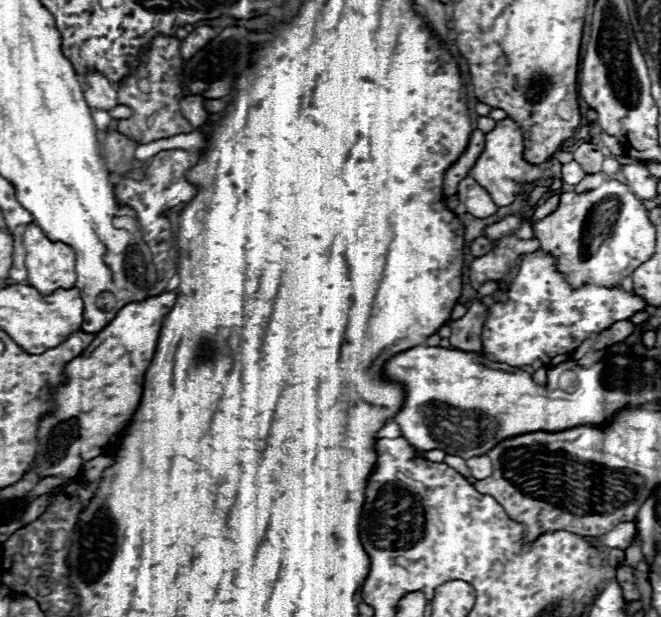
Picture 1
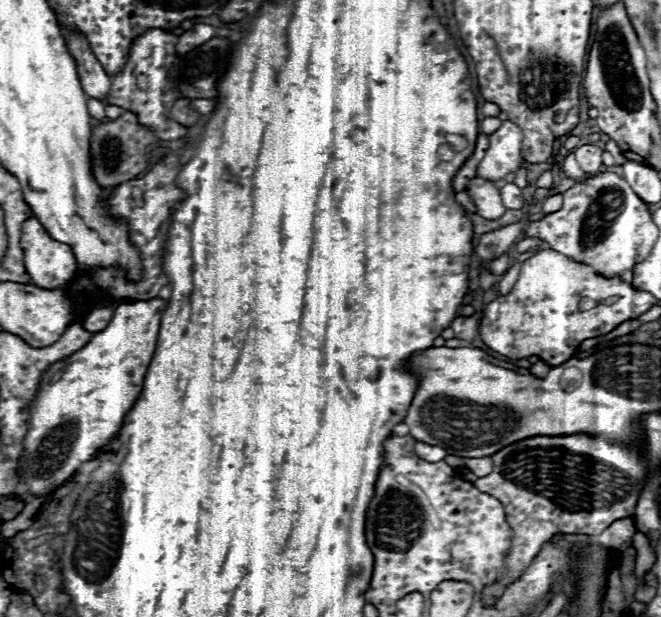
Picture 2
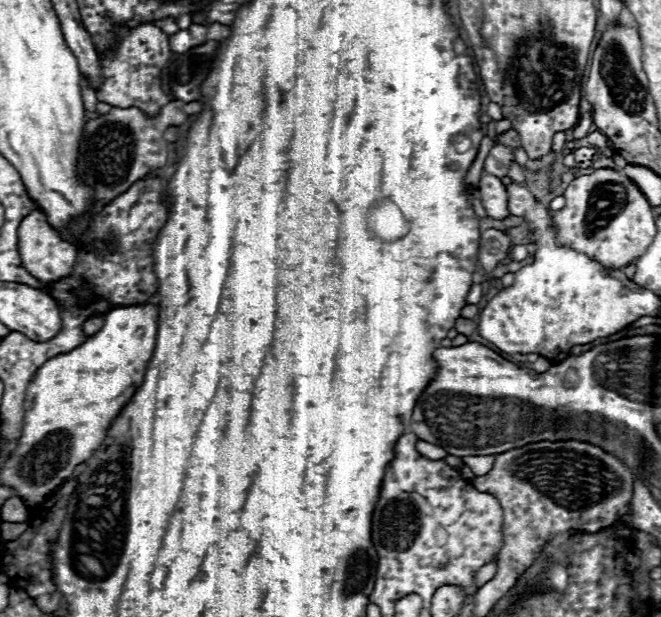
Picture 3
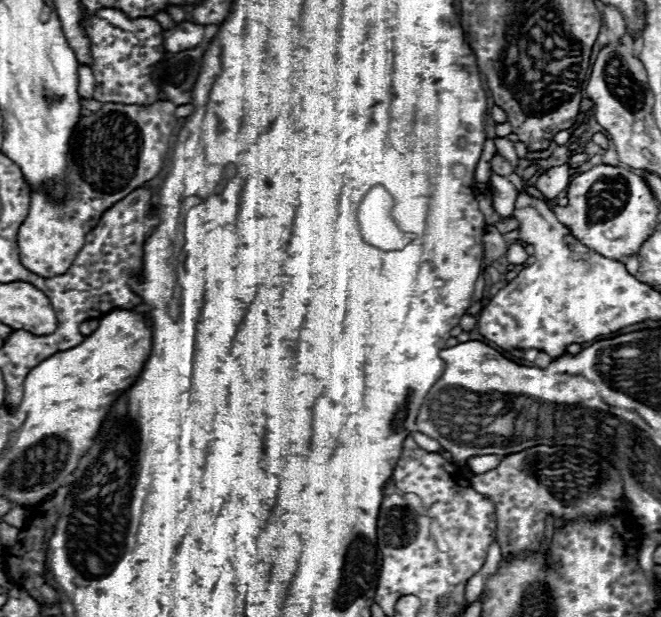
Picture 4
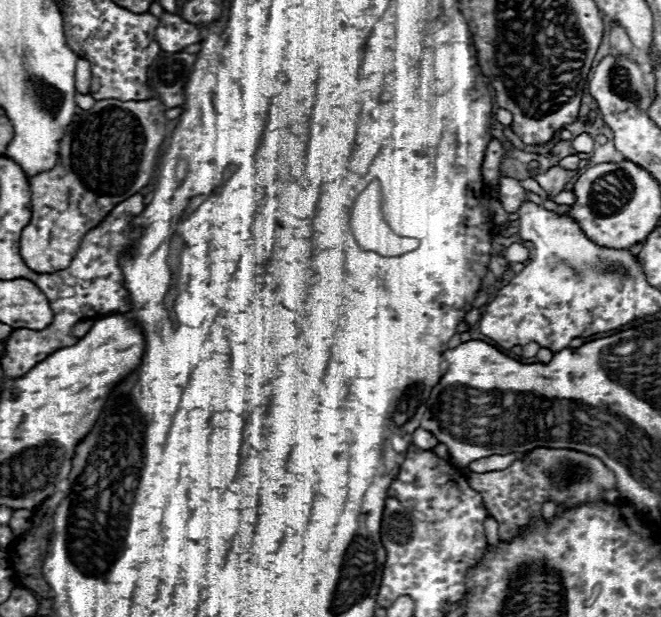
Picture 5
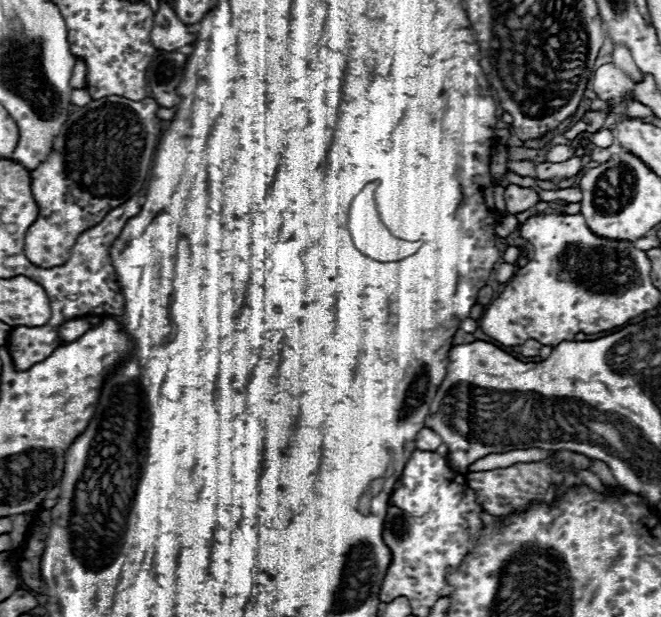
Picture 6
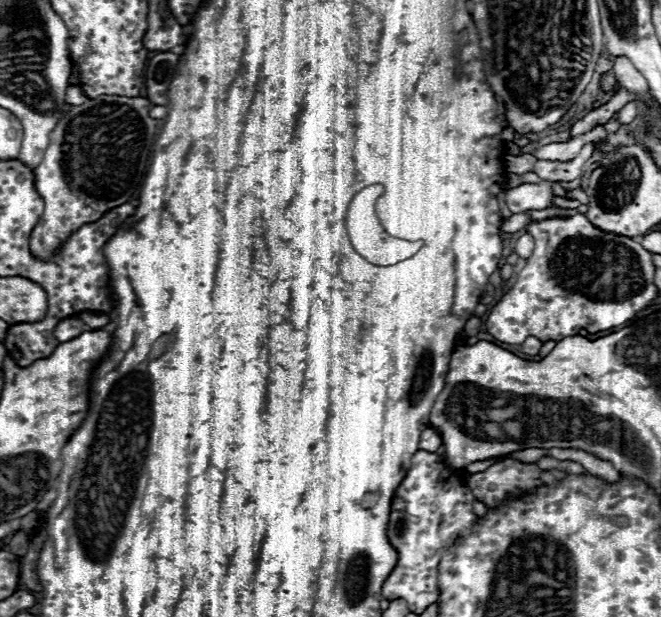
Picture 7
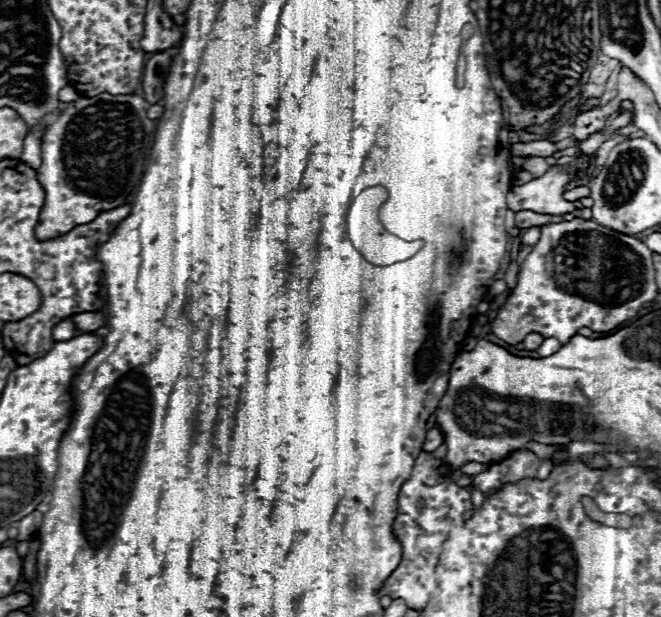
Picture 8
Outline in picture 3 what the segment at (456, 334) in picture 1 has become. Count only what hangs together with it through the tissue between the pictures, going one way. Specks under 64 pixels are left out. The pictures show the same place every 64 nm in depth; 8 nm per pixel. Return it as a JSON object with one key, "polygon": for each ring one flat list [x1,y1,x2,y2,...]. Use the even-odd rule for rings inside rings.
{"polygon":[[458,318,456,324,454,324,456,332,458,334,464,334,464,336,470,336,474,330,476,330,476,322,470,320,470,318]]}

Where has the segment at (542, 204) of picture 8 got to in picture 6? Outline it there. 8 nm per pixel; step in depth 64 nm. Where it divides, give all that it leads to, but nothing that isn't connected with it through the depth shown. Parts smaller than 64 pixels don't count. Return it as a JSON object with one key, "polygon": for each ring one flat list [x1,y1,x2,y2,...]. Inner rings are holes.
{"polygon":[[510,184,510,186,506,186,504,200,506,200,506,212,508,214,518,214,518,212,524,212,524,210,532,208,538,200,538,194,530,188]]}

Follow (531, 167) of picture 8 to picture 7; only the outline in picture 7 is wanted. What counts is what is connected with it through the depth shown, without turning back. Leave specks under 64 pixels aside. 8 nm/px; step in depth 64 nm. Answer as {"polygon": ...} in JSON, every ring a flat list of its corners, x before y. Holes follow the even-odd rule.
{"polygon":[[596,143,585,144,580,154,570,162,550,162,550,160,538,160,534,172,542,180,552,180,552,182,570,182,580,176,585,160,589,159,595,151]]}

